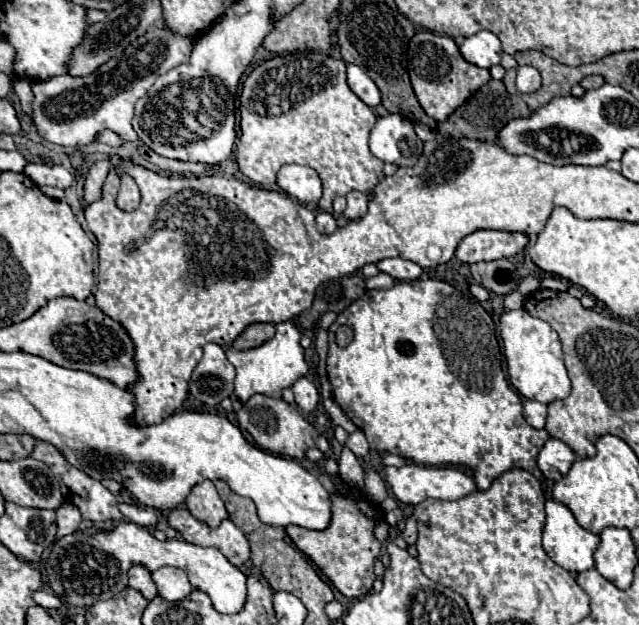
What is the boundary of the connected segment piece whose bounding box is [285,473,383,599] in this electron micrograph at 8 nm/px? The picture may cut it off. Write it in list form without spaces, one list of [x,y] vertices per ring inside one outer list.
[[[327,473],[319,475],[319,481],[325,485],[325,489],[329,489],[329,493],[333,493],[333,499],[337,499],[337,515],[333,515],[333,525],[329,525],[325,533],[301,529],[297,525],[289,525],[285,531],[295,543],[295,547],[325,573],[325,577],[335,585],[337,591],[341,591],[347,599],[363,597],[371,591],[375,583],[373,563],[381,553],[381,543],[373,537],[373,529],[379,523],[379,519],[383,519],[383,511],[379,509],[379,505],[371,501],[339,495]]]

